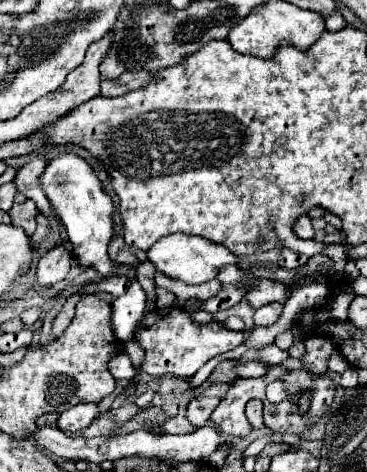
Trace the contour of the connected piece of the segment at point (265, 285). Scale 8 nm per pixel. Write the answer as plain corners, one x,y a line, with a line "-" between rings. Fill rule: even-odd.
257,279
257,283
249,289
247,299
253,309
259,309
271,301
287,301
289,297
289,287
283,283
273,283
269,279

